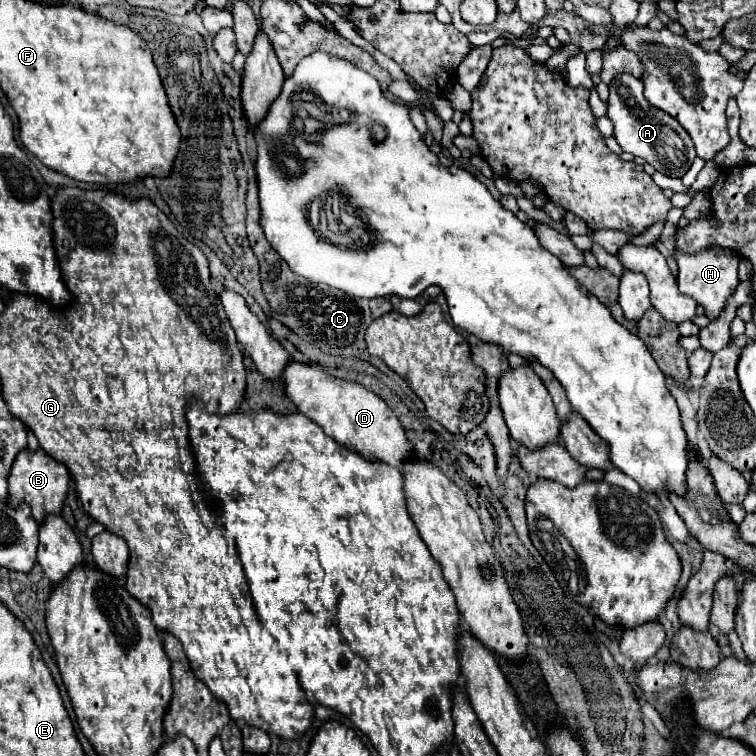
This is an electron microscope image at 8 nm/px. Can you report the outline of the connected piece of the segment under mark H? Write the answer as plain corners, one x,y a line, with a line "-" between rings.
718,246
706,248
698,254
684,254
684,252
676,250
676,262
680,268
680,274
678,274
680,292
694,298
706,310
708,318
716,320
720,316
720,312
726,308
728,298
736,292
736,286
740,284
740,280
738,280
738,264
740,264
738,254
732,250
722,250

